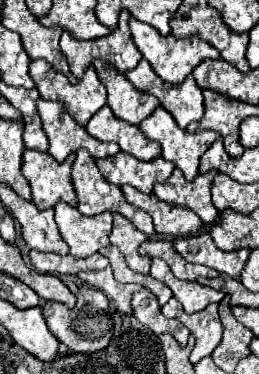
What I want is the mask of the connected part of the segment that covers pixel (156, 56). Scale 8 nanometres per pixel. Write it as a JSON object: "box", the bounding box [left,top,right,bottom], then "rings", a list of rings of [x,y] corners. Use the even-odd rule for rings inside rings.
{"box":[128,16,220,84],"rings":[[[130,16],[128,20],[128,26],[130,26],[130,34],[132,34],[132,40],[136,44],[136,48],[142,52],[144,58],[148,58],[148,62],[152,64],[154,72],[170,82],[170,84],[180,84],[184,80],[184,76],[192,74],[192,68],[196,68],[196,64],[200,64],[200,60],[206,60],[206,58],[220,58],[220,54],[216,52],[216,48],[212,48],[208,42],[200,40],[198,36],[192,36],[192,38],[174,38],[172,34],[168,36],[162,36],[158,30],[154,30],[152,26],[144,24],[144,22],[138,22],[134,16]]]}

